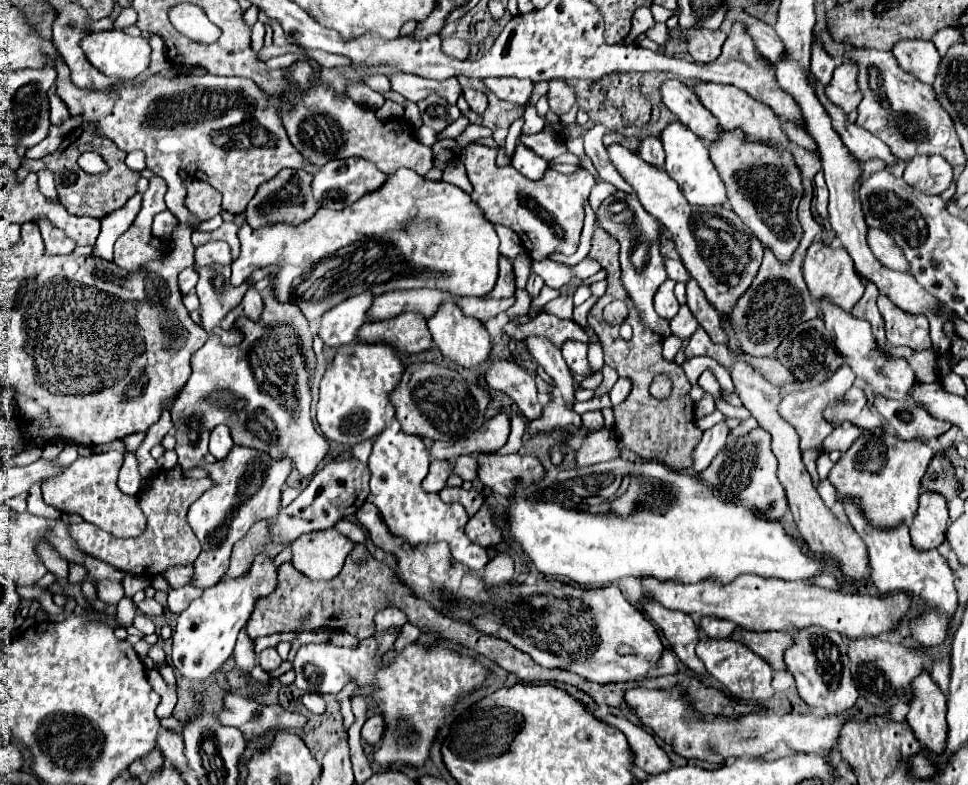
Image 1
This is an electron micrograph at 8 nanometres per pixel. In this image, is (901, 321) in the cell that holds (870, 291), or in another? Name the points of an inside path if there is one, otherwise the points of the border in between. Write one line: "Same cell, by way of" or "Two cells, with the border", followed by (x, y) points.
Two cells, with the border (880, 295), (877, 298), (876, 303), (877, 308), (879, 309), (879, 312), (881, 313), (881, 316), (884, 320), (884, 329), (886, 332), (887, 346)

